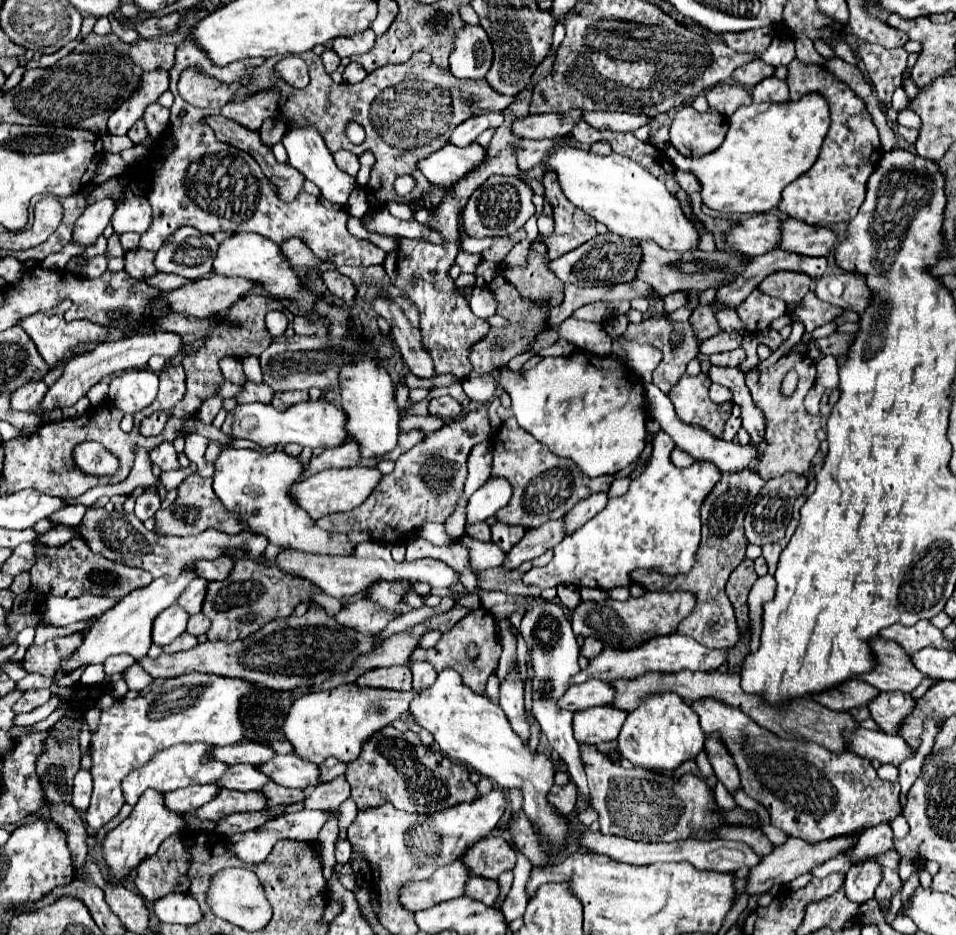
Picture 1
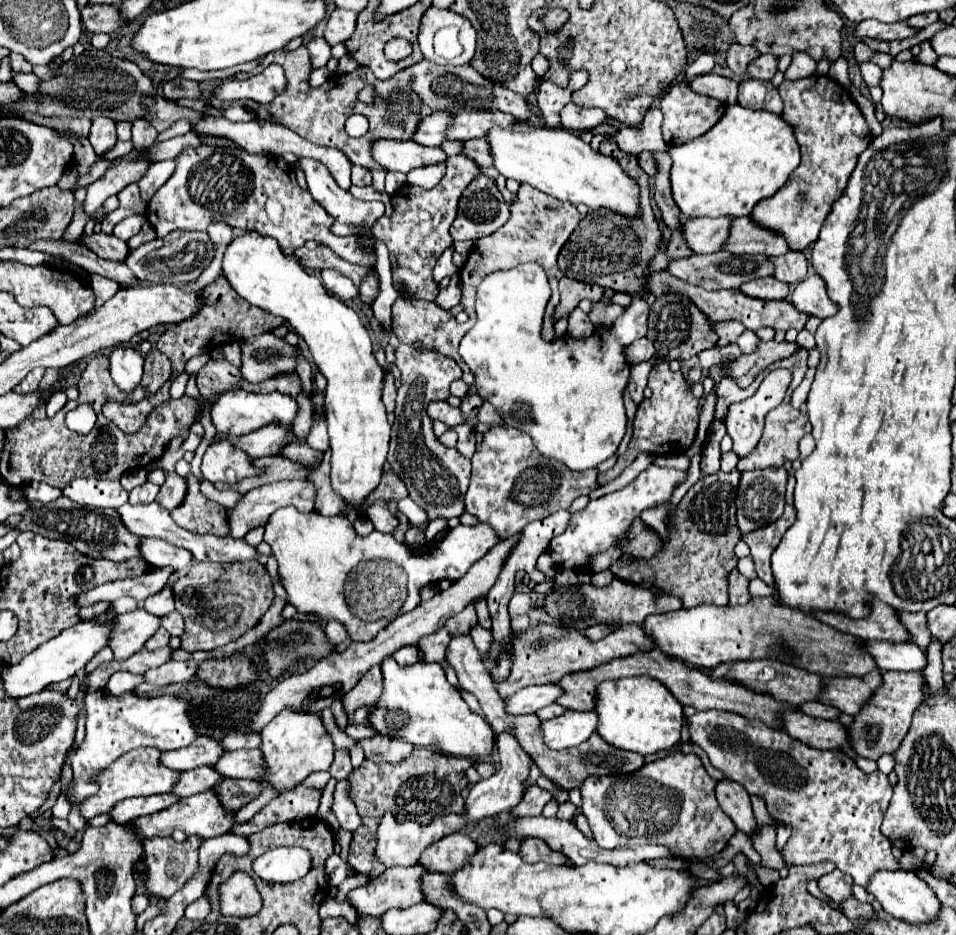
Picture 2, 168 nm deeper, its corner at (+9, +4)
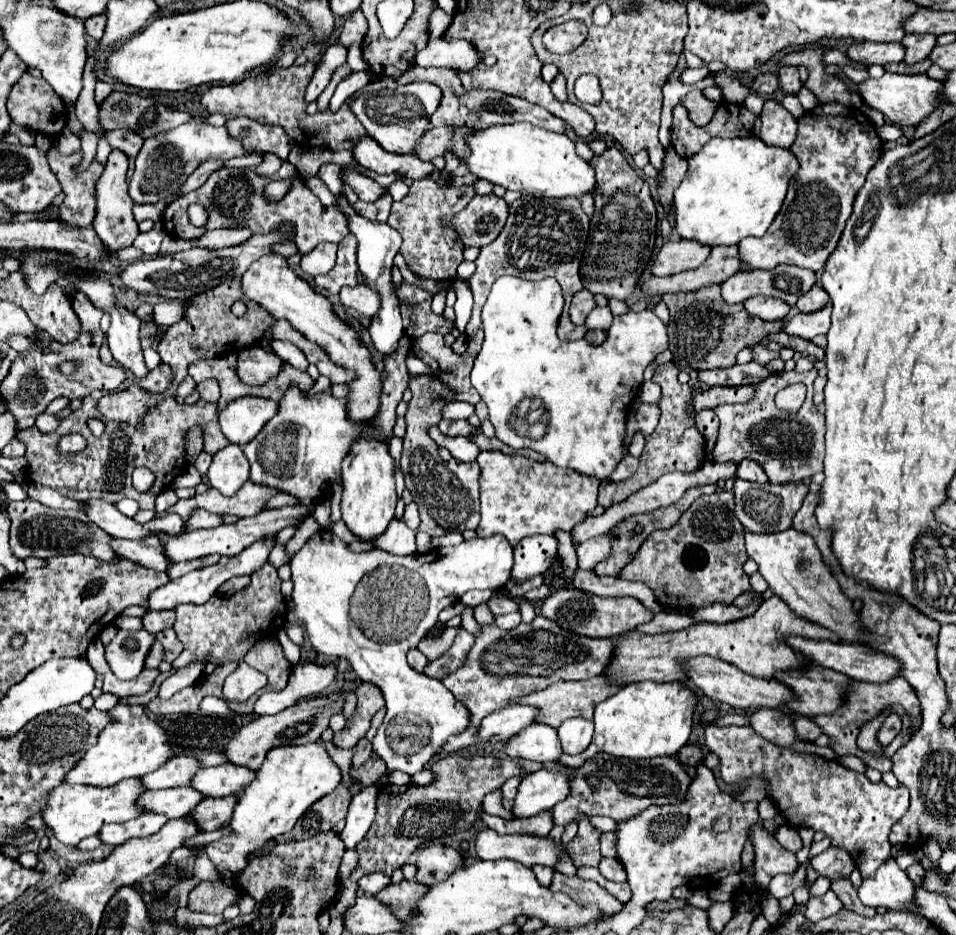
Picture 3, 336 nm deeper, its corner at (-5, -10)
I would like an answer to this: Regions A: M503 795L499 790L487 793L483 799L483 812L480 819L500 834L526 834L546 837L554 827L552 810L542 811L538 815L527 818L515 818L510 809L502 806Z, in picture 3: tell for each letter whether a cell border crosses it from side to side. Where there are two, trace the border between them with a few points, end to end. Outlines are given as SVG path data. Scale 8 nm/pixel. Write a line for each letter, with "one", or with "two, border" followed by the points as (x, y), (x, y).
A: two, border (483, 812), (485, 811), (490, 815), (501, 816), (507, 819), (514, 818)

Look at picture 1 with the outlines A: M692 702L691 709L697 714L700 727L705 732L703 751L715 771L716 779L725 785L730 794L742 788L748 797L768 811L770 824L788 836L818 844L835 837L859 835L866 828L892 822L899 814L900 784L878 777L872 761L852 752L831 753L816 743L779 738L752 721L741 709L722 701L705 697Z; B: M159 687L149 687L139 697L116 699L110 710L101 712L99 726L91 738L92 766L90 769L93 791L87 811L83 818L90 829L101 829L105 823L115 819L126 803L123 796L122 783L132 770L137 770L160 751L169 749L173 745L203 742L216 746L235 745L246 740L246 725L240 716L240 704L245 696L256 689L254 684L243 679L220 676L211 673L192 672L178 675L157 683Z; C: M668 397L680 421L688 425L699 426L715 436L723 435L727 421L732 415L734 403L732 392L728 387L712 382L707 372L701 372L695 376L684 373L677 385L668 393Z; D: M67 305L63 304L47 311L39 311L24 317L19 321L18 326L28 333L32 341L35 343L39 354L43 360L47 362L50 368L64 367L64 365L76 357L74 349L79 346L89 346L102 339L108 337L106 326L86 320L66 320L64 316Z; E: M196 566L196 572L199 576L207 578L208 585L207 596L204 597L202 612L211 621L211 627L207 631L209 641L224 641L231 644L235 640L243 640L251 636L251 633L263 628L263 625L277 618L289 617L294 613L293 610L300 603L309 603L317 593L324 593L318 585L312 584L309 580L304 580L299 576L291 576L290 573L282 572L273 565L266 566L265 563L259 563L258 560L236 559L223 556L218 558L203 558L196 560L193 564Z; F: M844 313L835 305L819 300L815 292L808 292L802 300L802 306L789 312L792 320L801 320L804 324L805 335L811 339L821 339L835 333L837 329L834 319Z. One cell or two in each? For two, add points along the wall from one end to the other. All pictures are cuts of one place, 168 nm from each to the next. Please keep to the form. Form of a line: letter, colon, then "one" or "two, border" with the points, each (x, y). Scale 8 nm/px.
A: two, border (705, 734), (713, 731), (719, 734), (723, 746), (735, 763), (740, 787)
B: one
C: two, border (712, 382), (709, 386), (708, 396), (714, 402), (731, 401)
D: one
E: two, border (235, 560), (230, 572), (222, 580), (210, 582)
F: two, border (833, 321), (825, 322), (811, 332), (805, 332)

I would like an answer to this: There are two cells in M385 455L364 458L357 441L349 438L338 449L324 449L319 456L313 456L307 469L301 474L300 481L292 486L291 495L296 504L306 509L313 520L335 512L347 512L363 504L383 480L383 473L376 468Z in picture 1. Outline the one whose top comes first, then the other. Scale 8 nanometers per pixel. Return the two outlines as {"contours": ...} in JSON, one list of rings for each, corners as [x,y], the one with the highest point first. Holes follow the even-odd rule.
{"contours":[[[[349,438],[348,441],[338,449],[324,449],[319,456],[313,456],[307,469],[304,469],[300,480],[316,475],[323,470],[359,467],[374,467],[385,455],[364,458],[357,441]]],[[[351,467],[341,469],[323,470],[316,475],[300,480],[292,486],[291,495],[296,504],[306,509],[313,520],[330,515],[335,512],[347,512],[363,504],[375,491],[376,486],[383,480],[383,473],[374,467]]]]}

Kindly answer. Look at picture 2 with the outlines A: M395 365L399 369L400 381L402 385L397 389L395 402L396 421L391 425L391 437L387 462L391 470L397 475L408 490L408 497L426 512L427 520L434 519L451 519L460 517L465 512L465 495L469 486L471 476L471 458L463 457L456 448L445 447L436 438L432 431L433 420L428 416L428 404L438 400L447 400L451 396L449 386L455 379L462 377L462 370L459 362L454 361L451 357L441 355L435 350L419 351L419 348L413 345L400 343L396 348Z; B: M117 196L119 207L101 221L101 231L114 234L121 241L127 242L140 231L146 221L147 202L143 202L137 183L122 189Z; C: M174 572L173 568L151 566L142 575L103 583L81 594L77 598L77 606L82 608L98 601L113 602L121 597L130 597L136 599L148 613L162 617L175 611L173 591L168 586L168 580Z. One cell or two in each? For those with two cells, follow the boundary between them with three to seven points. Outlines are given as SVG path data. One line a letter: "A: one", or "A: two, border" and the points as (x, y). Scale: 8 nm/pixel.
A: one
B: two, border (145, 215), (135, 213), (124, 217), (112, 229), (113, 233)
C: two, border (168, 587), (150, 594), (142, 604)

